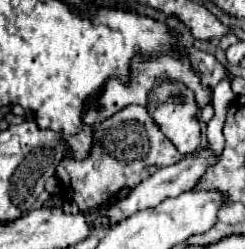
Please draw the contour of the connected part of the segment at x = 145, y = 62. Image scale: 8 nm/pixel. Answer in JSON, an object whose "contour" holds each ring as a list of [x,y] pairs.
{"contour":[[[138,54],[138,56],[132,58],[130,70],[132,70],[130,84],[124,84],[124,82],[120,82],[118,78],[110,78],[110,80],[106,82],[106,86],[102,88],[104,92],[102,92],[102,94],[98,96],[98,100],[96,100],[98,106],[90,106],[90,108],[84,112],[84,122],[86,122],[86,124],[100,122],[100,120],[108,118],[110,114],[116,114],[118,110],[122,110],[122,108],[128,106],[128,104],[146,104],[150,90],[156,88],[158,84],[168,82],[168,80],[172,80],[172,82],[182,82],[182,84],[186,84],[188,88],[192,88],[192,90],[194,90],[194,96],[196,96],[196,104],[198,104],[200,108],[204,108],[206,104],[212,104],[212,88],[204,86],[204,84],[200,82],[200,76],[194,72],[194,68],[188,66],[186,62],[182,62],[180,58],[174,58],[174,56],[150,56],[150,58],[148,58],[148,56]]]}

